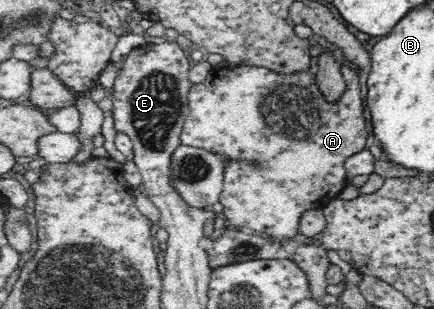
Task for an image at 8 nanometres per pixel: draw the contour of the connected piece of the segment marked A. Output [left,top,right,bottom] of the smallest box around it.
[180,66,368,244]

